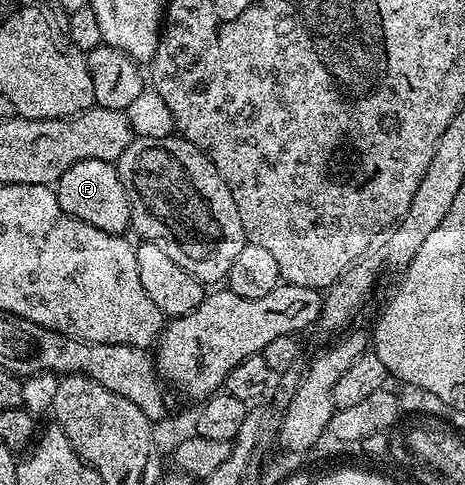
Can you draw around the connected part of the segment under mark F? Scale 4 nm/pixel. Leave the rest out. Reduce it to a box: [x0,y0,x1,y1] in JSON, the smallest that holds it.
[54,160,132,235]

